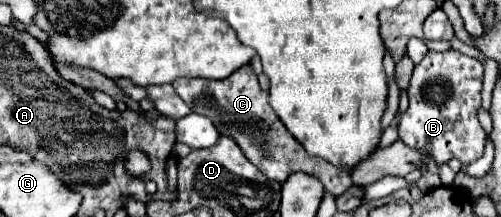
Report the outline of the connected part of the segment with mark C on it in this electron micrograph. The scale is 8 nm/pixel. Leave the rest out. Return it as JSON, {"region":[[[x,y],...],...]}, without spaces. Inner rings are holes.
{"region":[[[243,65],[233,75],[221,81],[211,79],[175,79],[173,81],[175,93],[191,107],[193,113],[205,115],[211,121],[215,121],[215,127],[221,135],[233,137],[233,141],[239,145],[243,155],[269,179],[273,181],[287,181],[291,173],[307,173],[317,177],[325,191],[333,195],[341,195],[351,187],[351,173],[347,169],[339,169],[329,165],[323,159],[307,155],[307,151],[295,141],[295,137],[285,129],[281,119],[275,115],[273,107],[269,105],[269,93],[259,87],[257,75],[253,73],[251,65]],[[255,137],[261,137],[261,141],[255,141]]]}

